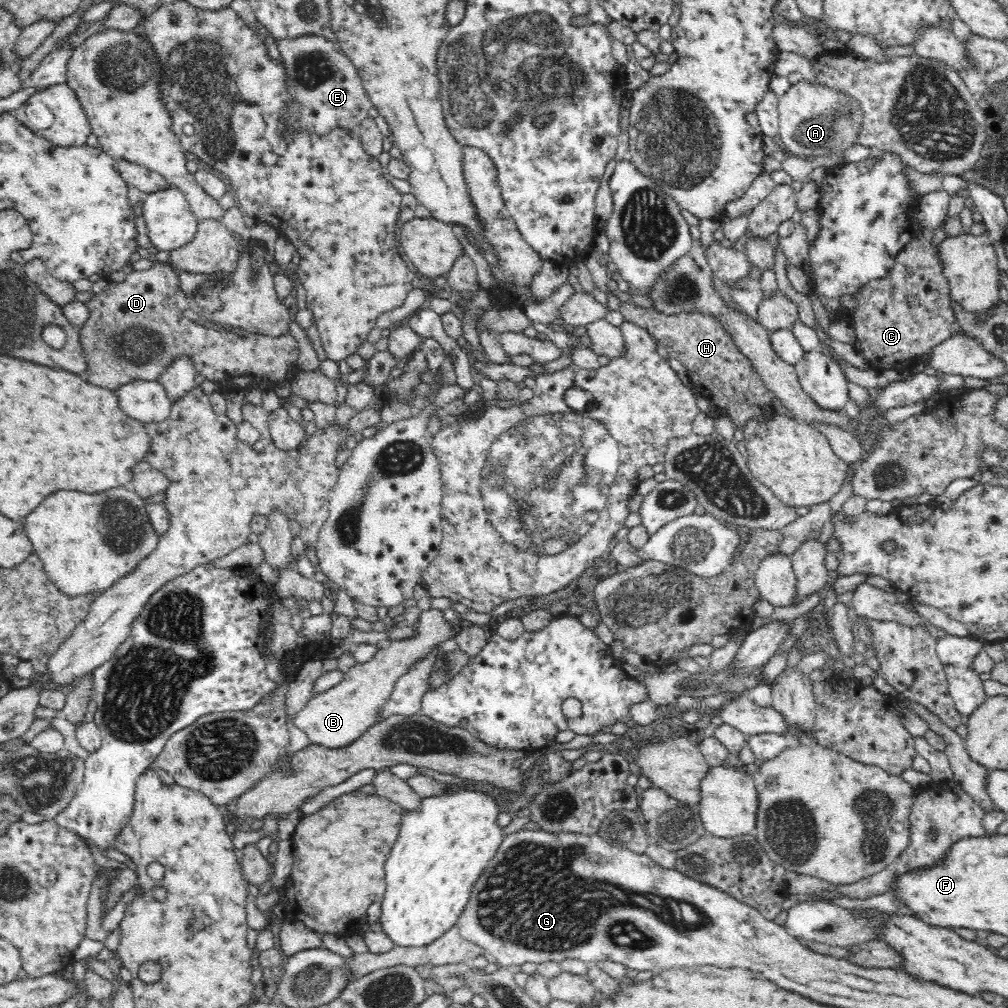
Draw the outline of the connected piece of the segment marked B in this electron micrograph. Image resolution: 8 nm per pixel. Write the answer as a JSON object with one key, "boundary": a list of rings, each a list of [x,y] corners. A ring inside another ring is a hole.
{"boundary":[[[432,608],[422,610],[412,628],[414,635],[401,640],[389,640],[386,647],[378,646],[372,659],[357,662],[344,674],[340,684],[324,694],[311,696],[305,708],[292,718],[294,727],[306,734],[309,743],[324,748],[343,748],[360,738],[378,723],[378,712],[386,704],[400,676],[404,676],[414,664],[422,662],[434,648],[455,639],[459,631],[457,624],[444,617],[444,611]]]}

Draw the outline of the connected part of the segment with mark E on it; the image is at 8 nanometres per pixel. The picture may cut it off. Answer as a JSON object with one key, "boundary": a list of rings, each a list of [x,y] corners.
{"boundary":[[[300,36],[294,40],[276,40],[275,42],[282,55],[282,62],[288,75],[288,89],[292,95],[292,106],[288,108],[290,114],[284,114],[280,120],[282,123],[304,127],[321,135],[330,132],[336,127],[347,128],[356,131],[359,124],[370,116],[372,101],[369,99],[362,77],[352,61],[344,53],[336,51],[334,45],[323,36]]]}

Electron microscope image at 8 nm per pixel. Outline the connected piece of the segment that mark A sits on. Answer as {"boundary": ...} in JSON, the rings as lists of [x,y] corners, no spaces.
{"boundary":[[[800,80],[791,85],[784,96],[779,97],[779,131],[782,144],[791,156],[823,156],[829,152],[847,150],[857,141],[857,132],[862,120],[862,111],[856,100],[830,90],[827,85],[810,84]]]}

